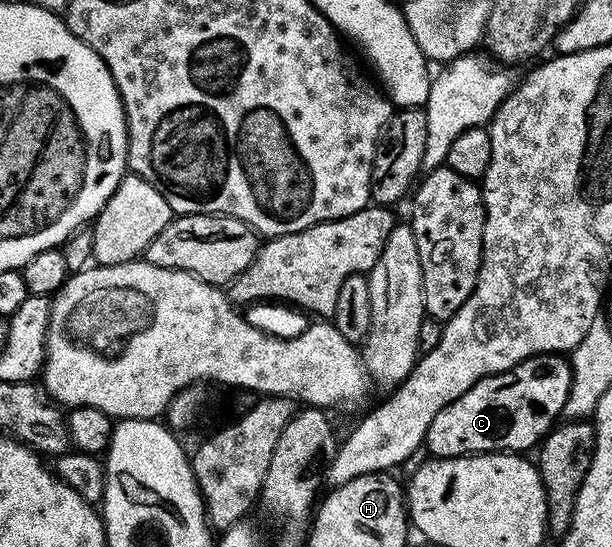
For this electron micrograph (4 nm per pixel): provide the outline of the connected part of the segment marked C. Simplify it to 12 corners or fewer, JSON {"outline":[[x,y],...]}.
{"outline":[[531,356],[438,410],[436,458],[527,453],[561,419],[572,366]]}

